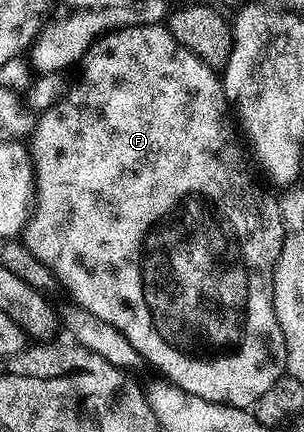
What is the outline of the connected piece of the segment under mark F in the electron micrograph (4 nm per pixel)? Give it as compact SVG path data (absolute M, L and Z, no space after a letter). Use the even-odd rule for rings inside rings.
M162 24L136 26L135 28L122 28L103 32L96 40L91 42L90 48L87 49L80 61L80 68L83 68L82 81L75 88L73 85L58 103L51 104L50 109L41 113L35 125L34 135L29 137L28 140L28 151L34 162L35 170L36 205L33 207L30 219L27 221L24 229L24 243L26 248L32 250L32 254L36 254L36 258L40 258L40 262L44 262L44 266L48 266L48 270L52 270L52 274L58 279L59 285L63 289L67 288L70 291L70 296L74 299L71 301L77 307L88 310L88 314L96 314L96 318L100 318L100 322L108 322L108 326L116 326L116 330L120 330L120 334L124 334L128 338L128 342L132 342L132 346L136 346L136 350L142 355L143 361L147 365L151 364L156 371L163 372L166 375L163 377L174 387L188 394L192 394L196 398L204 398L208 402L227 404L233 408L253 409L258 400L264 398L266 391L279 378L287 375L288 372L286 366L286 339L280 330L280 322L276 318L276 310L274 309L274 271L278 265L280 250L282 249L282 243L286 237L287 230L282 225L282 209L279 201L277 199L273 200L254 181L254 176L250 173L249 166L246 165L246 156L242 153L243 145L240 143L239 133L232 123L232 116L228 111L228 105L226 103L226 92L222 88L219 73L215 69L209 68L200 58L196 58L196 54L192 54L187 48L180 46L180 42L176 42L176 38L172 38L169 28Z

